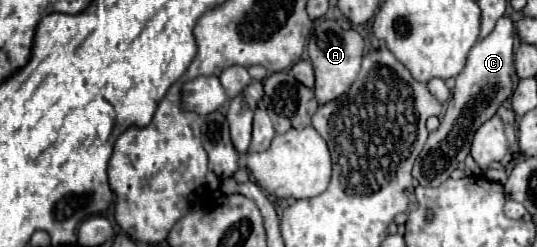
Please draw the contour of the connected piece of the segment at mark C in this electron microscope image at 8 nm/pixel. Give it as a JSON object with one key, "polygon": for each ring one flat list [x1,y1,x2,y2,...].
{"polygon":[[500,17,494,31,480,39,468,53,466,67,456,77,454,93,448,101,448,109,444,119,440,121,440,127,430,133,420,157,414,163,414,179,416,183,424,187,438,187,444,183,452,171,466,159,470,153,472,137,476,129,492,119,496,111,502,107,502,103,512,97,514,93,514,39,516,39,516,27,510,17]]}

